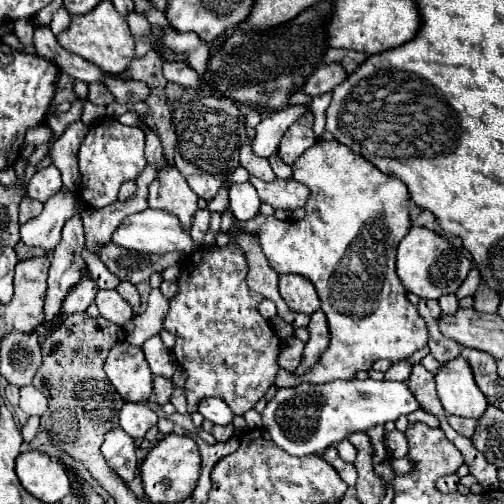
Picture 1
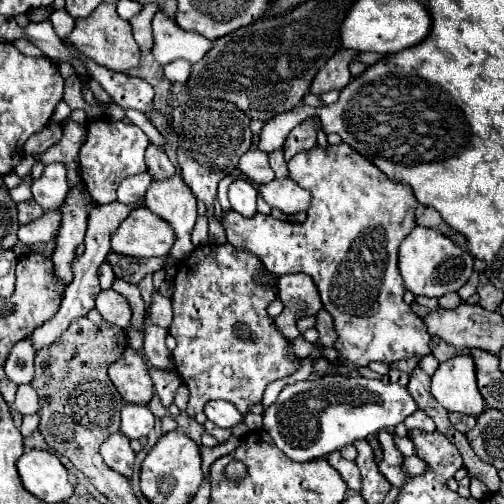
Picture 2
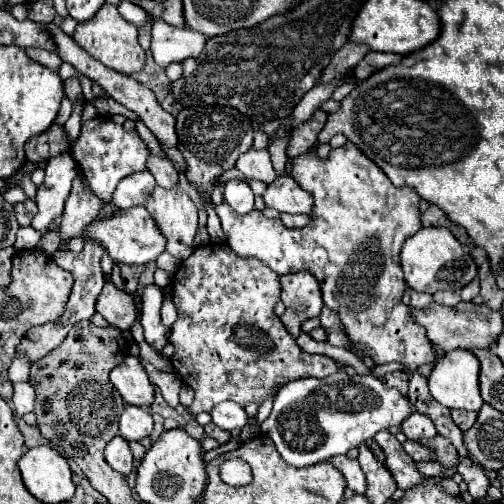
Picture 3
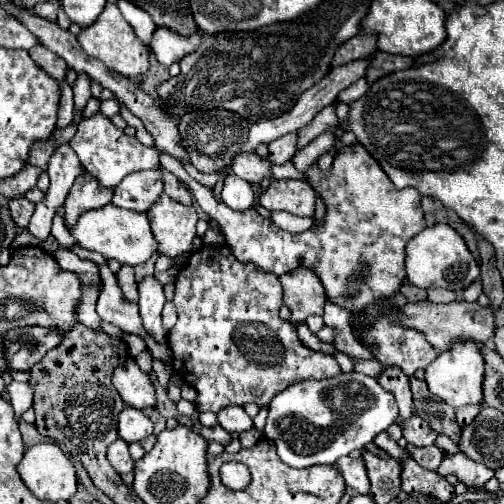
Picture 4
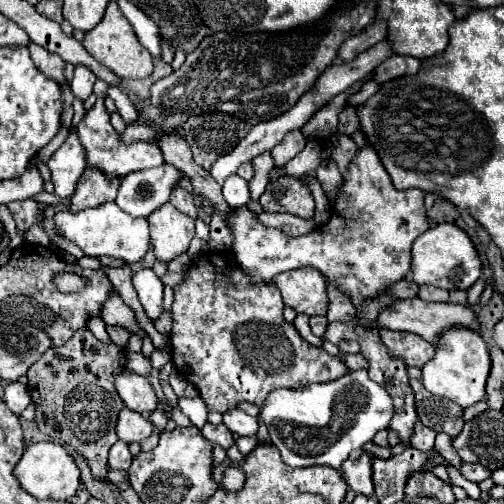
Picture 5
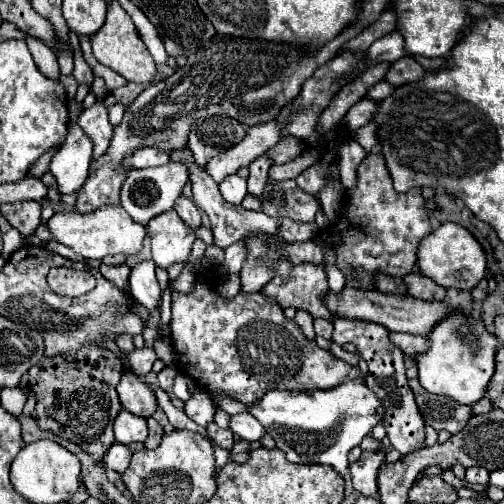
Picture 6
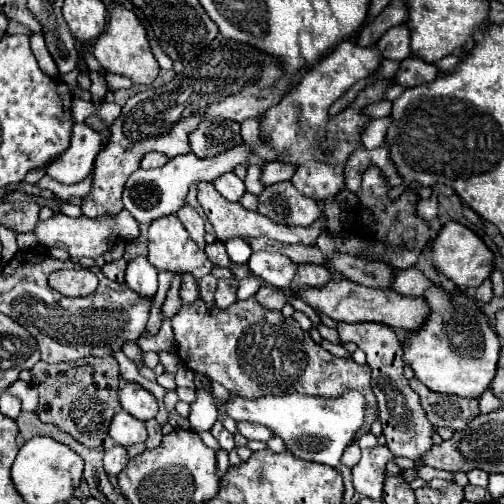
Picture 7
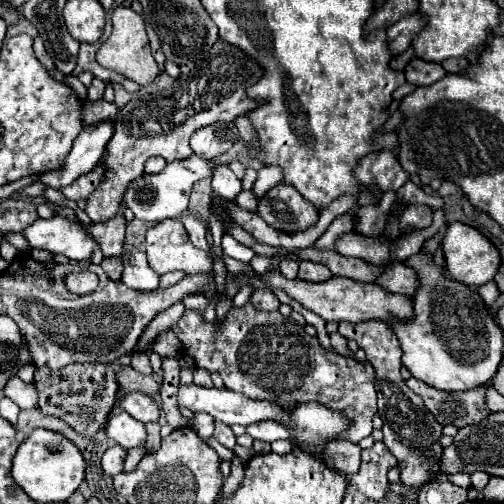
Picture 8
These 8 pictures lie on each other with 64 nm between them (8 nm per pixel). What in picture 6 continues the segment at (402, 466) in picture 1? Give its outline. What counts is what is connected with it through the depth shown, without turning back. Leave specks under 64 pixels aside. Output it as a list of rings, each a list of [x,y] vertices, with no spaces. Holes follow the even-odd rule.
[[[466,468],[466,482],[468,484],[488,484],[488,476],[490,472],[486,468]]]

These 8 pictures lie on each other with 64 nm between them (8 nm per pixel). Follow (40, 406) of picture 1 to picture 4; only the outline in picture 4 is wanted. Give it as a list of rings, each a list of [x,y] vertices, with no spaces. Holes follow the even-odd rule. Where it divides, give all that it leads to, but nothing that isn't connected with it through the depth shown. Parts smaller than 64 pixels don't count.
[[[12,382],[8,386],[8,396],[10,396],[10,404],[16,412],[16,418],[20,418],[30,406],[32,406],[32,396],[34,390],[30,384],[20,384],[20,382]]]

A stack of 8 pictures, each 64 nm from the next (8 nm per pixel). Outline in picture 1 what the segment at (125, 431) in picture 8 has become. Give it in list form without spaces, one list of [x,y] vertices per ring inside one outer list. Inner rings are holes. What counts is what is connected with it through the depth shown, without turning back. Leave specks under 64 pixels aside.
[[[126,402],[120,410],[120,426],[132,434],[136,440],[142,440],[144,434],[158,422],[156,412],[148,404],[130,404]]]

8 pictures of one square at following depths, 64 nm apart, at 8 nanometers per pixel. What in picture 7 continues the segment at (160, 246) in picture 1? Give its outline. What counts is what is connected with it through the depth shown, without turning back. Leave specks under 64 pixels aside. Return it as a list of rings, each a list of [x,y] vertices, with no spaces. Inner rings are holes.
[[[122,210],[122,212],[114,214],[114,216],[106,214],[106,216],[98,216],[98,218],[88,218],[88,216],[70,218],[70,216],[64,216],[64,214],[58,212],[48,220],[40,220],[34,234],[38,236],[40,246],[46,246],[46,248],[60,246],[76,262],[82,256],[88,256],[88,258],[96,260],[102,254],[106,254],[108,250],[112,250],[120,240],[124,240],[124,244],[134,242],[140,236],[140,226],[138,226],[138,222],[132,218],[132,214],[128,210]]]

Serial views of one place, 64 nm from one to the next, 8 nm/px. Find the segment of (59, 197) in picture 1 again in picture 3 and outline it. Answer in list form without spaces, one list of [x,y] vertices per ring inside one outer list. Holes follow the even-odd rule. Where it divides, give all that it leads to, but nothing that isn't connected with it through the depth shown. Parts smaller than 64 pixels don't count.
[[[26,226],[26,228],[20,228],[18,230],[18,238],[16,238],[16,248],[18,250],[28,250],[28,248],[34,248],[38,242],[40,242],[42,234],[38,230],[34,230],[32,226]]]

